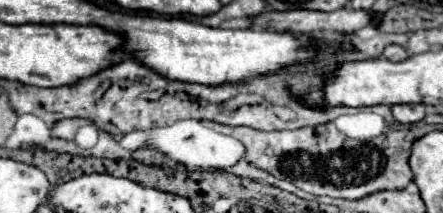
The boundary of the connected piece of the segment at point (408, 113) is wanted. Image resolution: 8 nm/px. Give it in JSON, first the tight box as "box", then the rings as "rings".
{"box":[392,103,426,125],"rings":[[[420,103],[420,105],[394,105],[392,115],[398,123],[412,125],[412,123],[418,123],[418,121],[424,119],[426,105],[424,103]]]}

